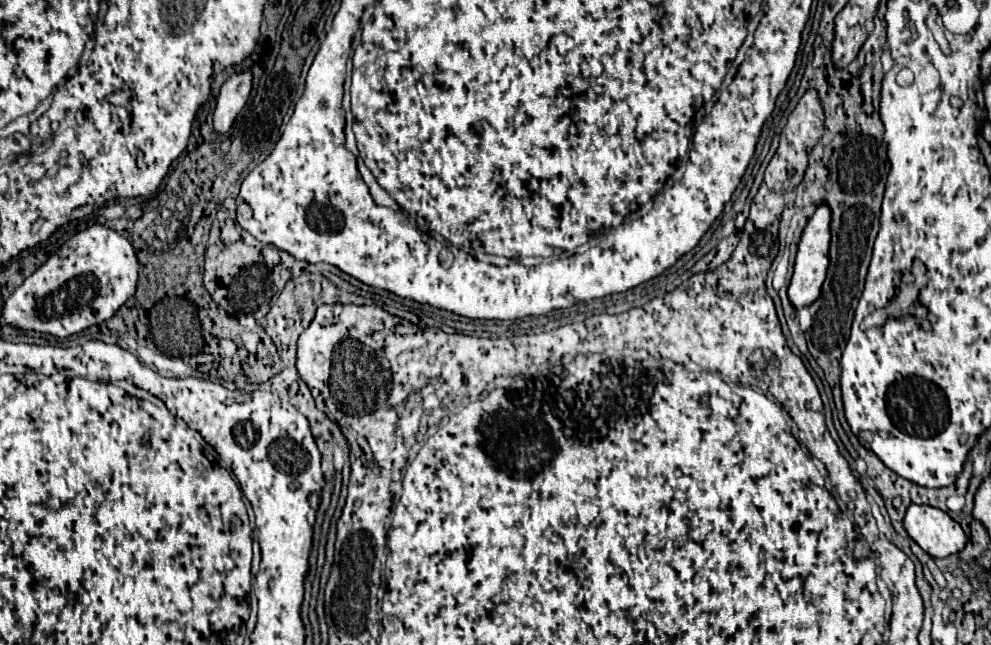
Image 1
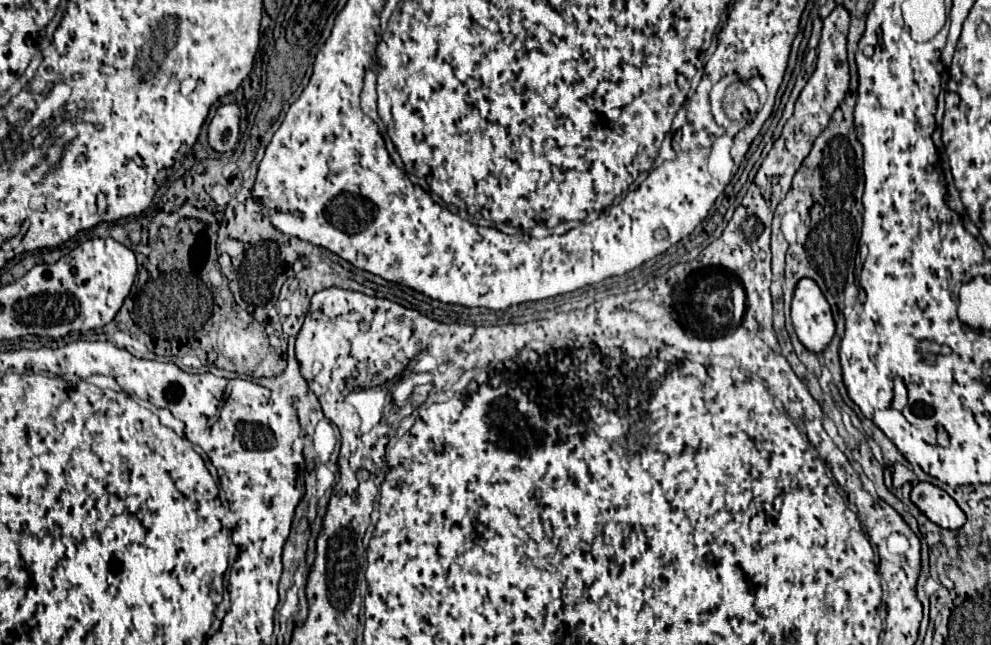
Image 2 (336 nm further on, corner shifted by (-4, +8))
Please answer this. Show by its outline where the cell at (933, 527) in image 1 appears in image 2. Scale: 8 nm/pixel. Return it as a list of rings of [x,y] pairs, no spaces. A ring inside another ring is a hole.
[[[919,482],[911,490],[911,502],[937,526],[947,530],[959,530],[965,524],[965,514],[957,502],[941,488]]]

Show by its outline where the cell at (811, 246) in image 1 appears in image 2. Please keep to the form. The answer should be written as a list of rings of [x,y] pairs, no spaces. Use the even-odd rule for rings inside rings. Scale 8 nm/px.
[[[801,278],[791,302],[791,320],[799,340],[813,352],[821,352],[835,334],[831,308],[811,278]]]

